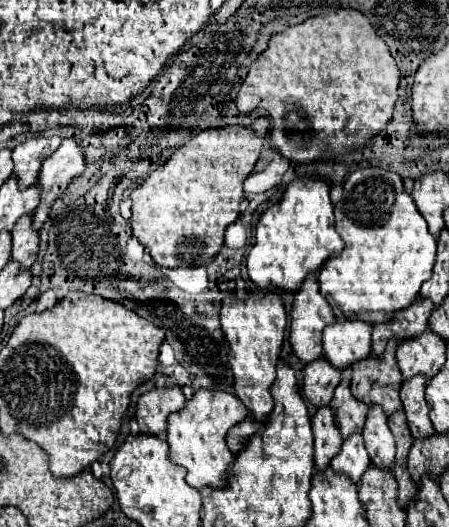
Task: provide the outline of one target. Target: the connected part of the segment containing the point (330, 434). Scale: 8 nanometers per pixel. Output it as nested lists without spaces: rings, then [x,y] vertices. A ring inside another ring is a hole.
[[[321,407],[317,409],[313,417],[313,439],[315,439],[315,465],[317,471],[323,473],[331,459],[341,451],[341,433],[337,431],[337,423],[333,423],[333,411],[331,407]]]

